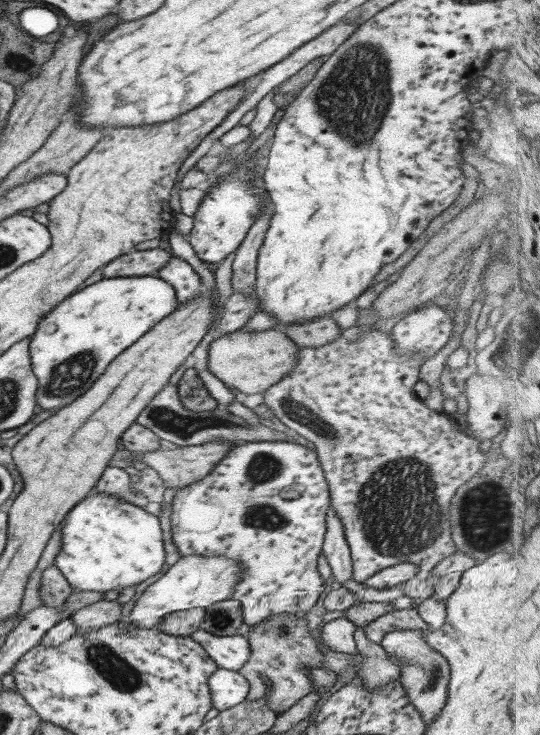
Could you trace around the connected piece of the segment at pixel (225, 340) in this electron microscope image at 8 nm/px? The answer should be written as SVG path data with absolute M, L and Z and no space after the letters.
M273 328L260 332L240 329L216 336L208 345L206 368L227 387L236 388L244 394L263 393L275 385L298 363L296 353L300 347L286 336L283 329Z

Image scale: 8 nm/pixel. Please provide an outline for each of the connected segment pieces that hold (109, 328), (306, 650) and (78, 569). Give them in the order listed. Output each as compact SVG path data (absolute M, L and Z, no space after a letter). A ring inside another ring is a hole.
M156 275L104 278L64 298L38 321L30 339L32 372L38 378L38 408L46 412L74 402L97 382L120 352L176 311L178 305L172 286Z
M290 613L273 614L268 621L254 625L247 640L250 642L250 657L238 670L250 684L246 701L264 698L268 702L268 707L278 714L284 713L312 692L313 679L308 666L322 667L326 656L320 648L320 642L308 629L306 616L296 617ZM265 679L270 680L270 688L264 684Z
M92 491L63 519L62 546L54 565L75 591L106 592L138 585L158 573L165 560L157 514L106 493Z

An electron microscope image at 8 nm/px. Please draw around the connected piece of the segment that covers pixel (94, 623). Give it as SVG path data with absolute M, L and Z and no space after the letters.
M100 599L86 607L79 609L71 614L73 623L76 626L76 632L86 633L92 629L117 623L122 618L122 608L124 605L115 600Z

